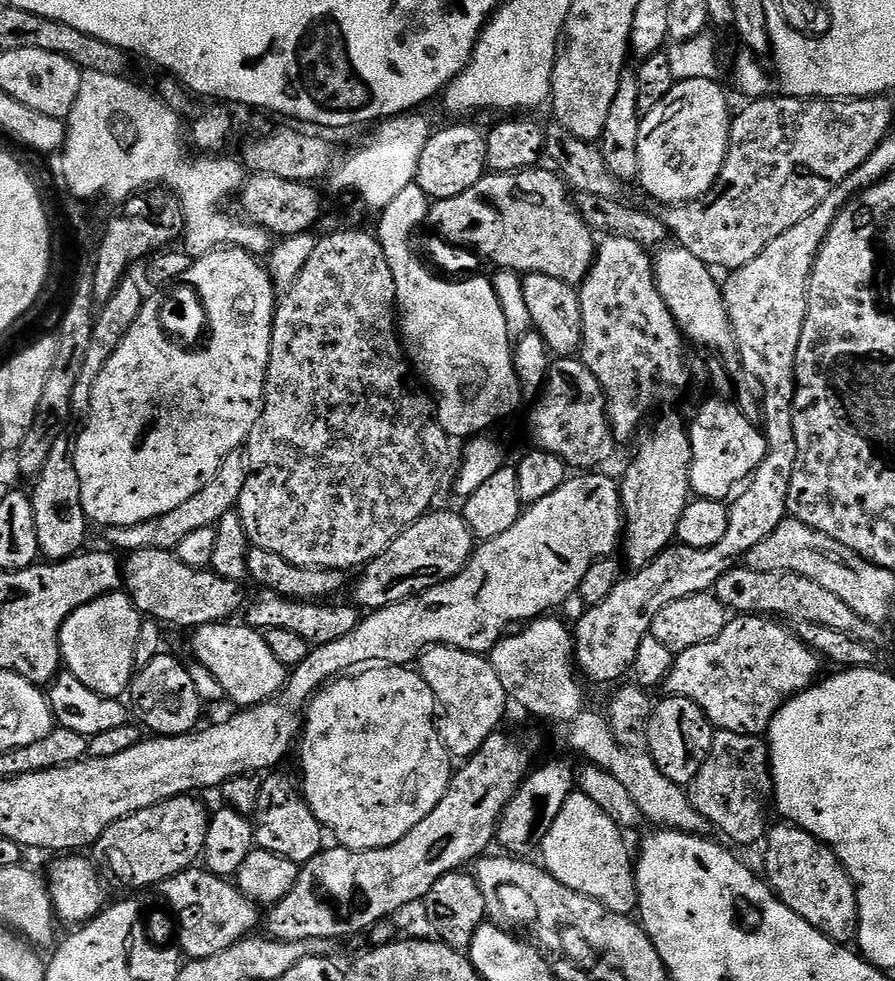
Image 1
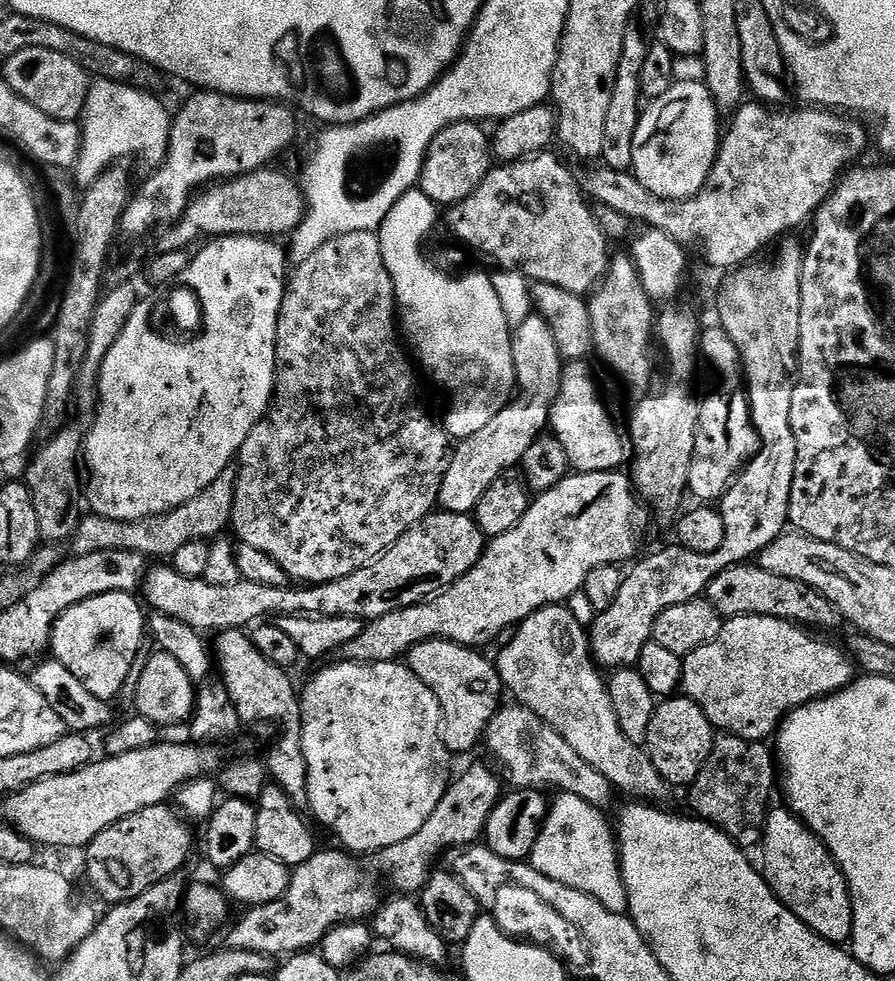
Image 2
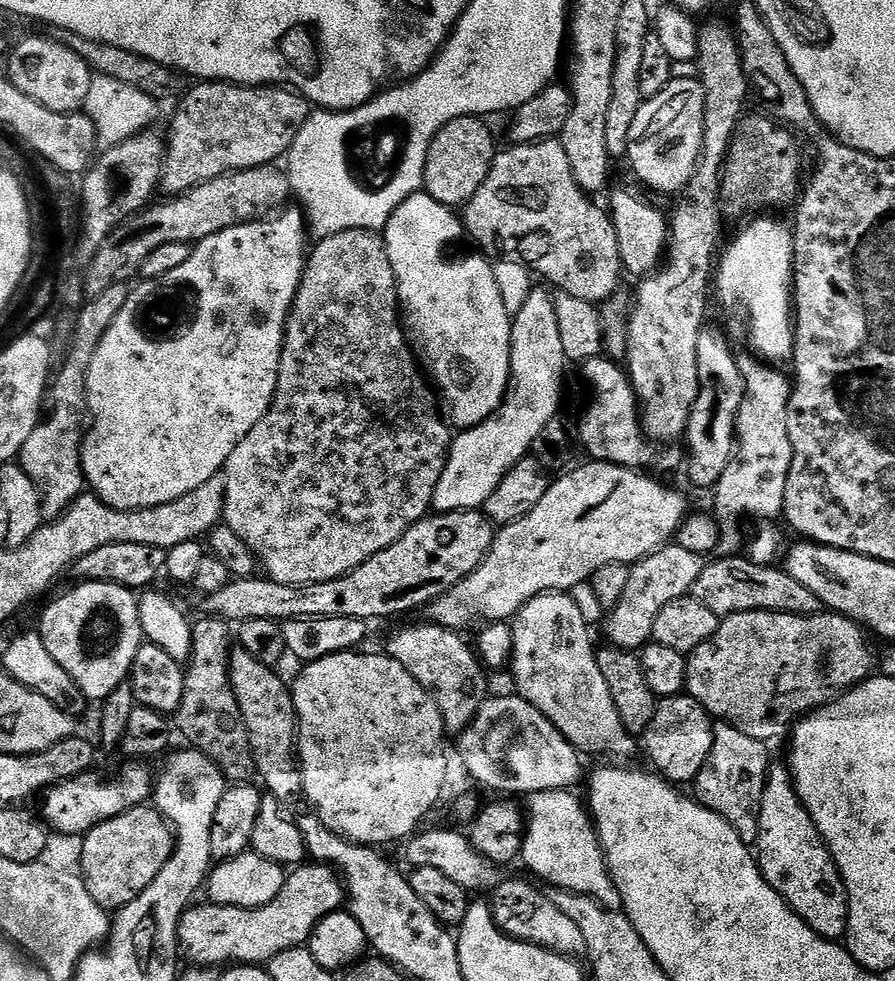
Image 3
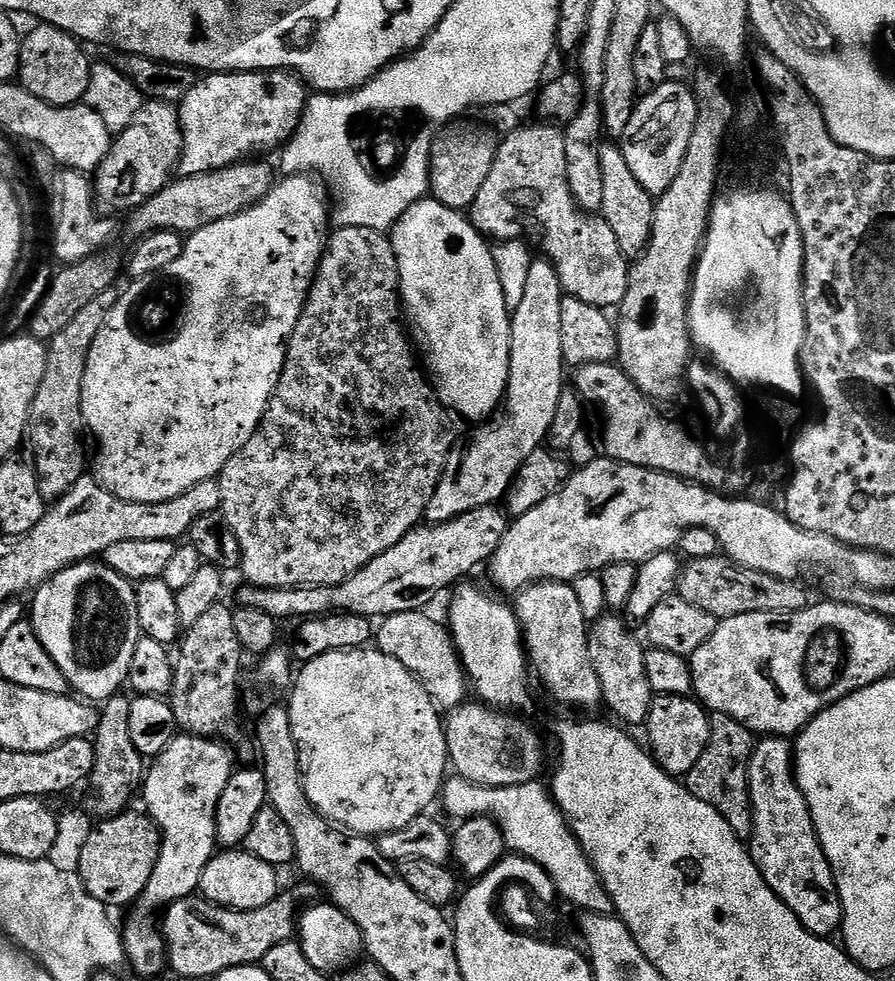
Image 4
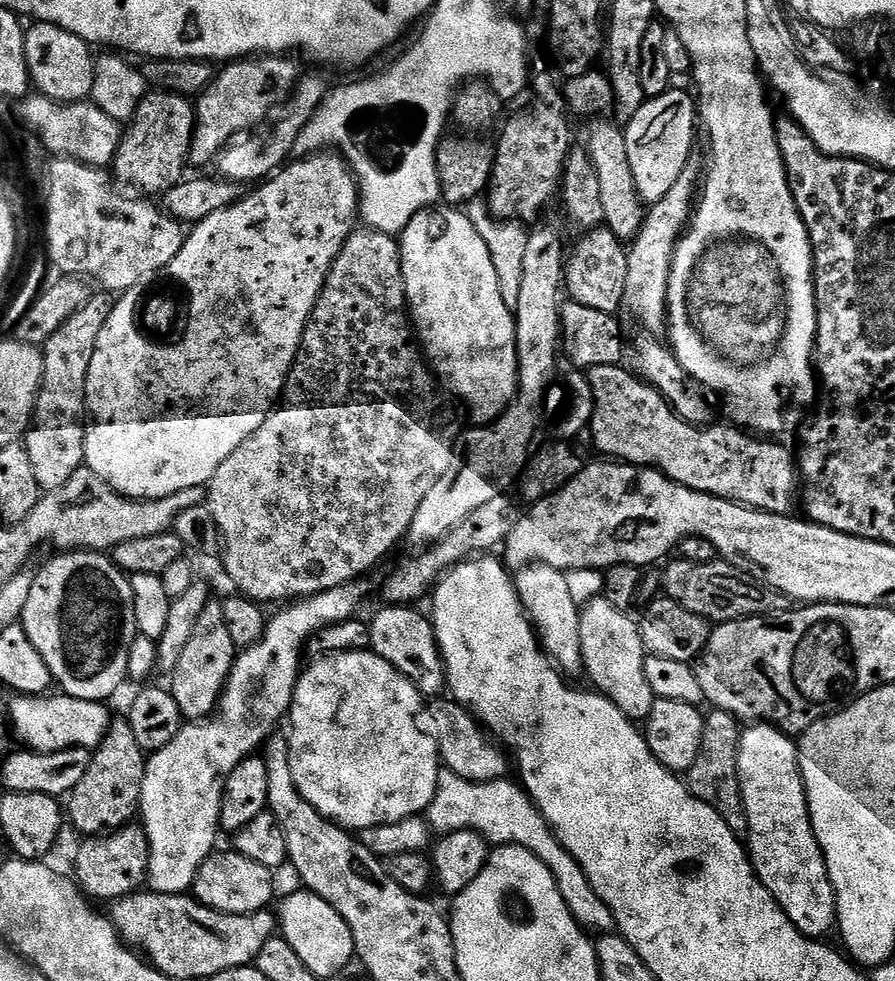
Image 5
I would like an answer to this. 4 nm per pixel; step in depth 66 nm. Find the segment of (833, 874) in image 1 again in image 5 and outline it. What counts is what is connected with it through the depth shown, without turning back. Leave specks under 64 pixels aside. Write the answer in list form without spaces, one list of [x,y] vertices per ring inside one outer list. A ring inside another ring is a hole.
[[[749,723],[740,734],[738,774],[748,816],[746,847],[752,869],[801,934],[824,938],[837,927],[836,895],[814,834],[797,741],[772,724]]]

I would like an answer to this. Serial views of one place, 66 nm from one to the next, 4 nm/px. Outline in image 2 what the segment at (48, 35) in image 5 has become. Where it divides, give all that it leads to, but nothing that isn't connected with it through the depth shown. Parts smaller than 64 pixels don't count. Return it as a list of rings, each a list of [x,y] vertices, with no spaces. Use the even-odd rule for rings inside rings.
[[[18,50],[2,66],[2,79],[30,106],[38,106],[42,114],[59,120],[79,121],[84,115],[86,98],[90,87],[90,77],[74,58],[66,58],[66,54],[58,54],[58,50]]]

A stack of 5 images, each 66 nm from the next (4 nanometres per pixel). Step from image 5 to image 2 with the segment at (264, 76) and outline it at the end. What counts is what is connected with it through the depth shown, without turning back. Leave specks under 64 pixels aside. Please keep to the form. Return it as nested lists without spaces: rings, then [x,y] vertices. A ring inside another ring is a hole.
[[[207,90],[193,93],[181,106],[180,113],[172,116],[164,163],[153,171],[156,173],[148,181],[139,185],[144,194],[152,194],[152,198],[160,200],[158,204],[162,216],[168,218],[168,225],[180,220],[194,193],[209,182],[257,172],[271,165],[272,159],[282,155],[296,140],[297,113],[283,102],[247,100]]]

